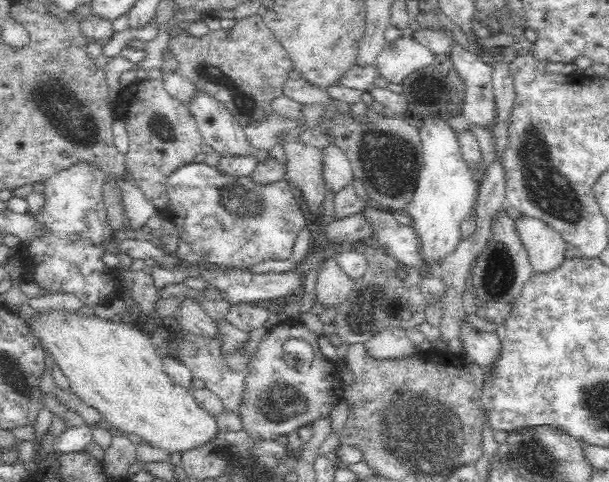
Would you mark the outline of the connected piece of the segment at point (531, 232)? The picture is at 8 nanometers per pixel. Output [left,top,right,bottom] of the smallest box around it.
[515,214,568,275]

